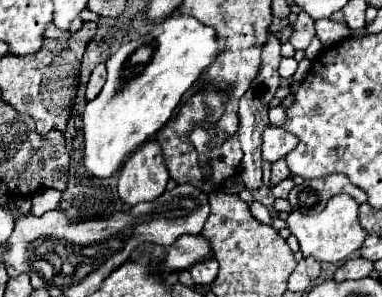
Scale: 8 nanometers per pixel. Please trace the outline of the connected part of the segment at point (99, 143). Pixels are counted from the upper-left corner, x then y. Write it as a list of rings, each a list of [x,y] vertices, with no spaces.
[[[168,16],[166,20],[152,26],[144,36],[124,44],[112,58],[106,62],[108,78],[102,92],[86,104],[84,108],[84,166],[96,178],[110,178],[124,162],[124,158],[150,140],[174,114],[184,94],[192,84],[202,76],[202,72],[216,60],[220,52],[216,30],[198,22],[192,16]]]

